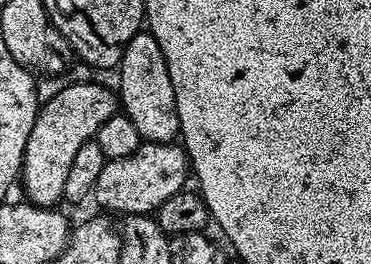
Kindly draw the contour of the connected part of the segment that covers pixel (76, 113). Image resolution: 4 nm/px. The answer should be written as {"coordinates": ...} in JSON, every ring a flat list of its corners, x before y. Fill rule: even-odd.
{"coordinates":[[93,81,62,84,57,94,40,106,25,153,21,157,20,184,25,184,24,196,34,205,53,207,65,196,67,174,75,154,83,143,96,138,99,127,107,123,119,109,119,97,111,88]]}

